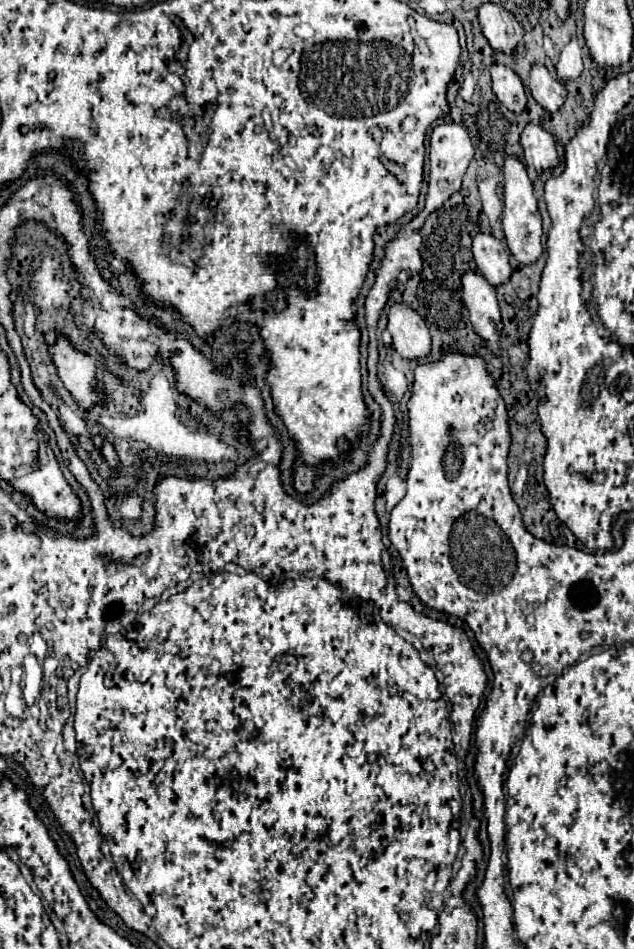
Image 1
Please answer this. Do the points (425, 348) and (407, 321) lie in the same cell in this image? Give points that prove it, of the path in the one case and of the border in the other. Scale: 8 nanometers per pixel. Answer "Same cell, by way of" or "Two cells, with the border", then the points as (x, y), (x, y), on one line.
Same cell, by way of (417, 334)

